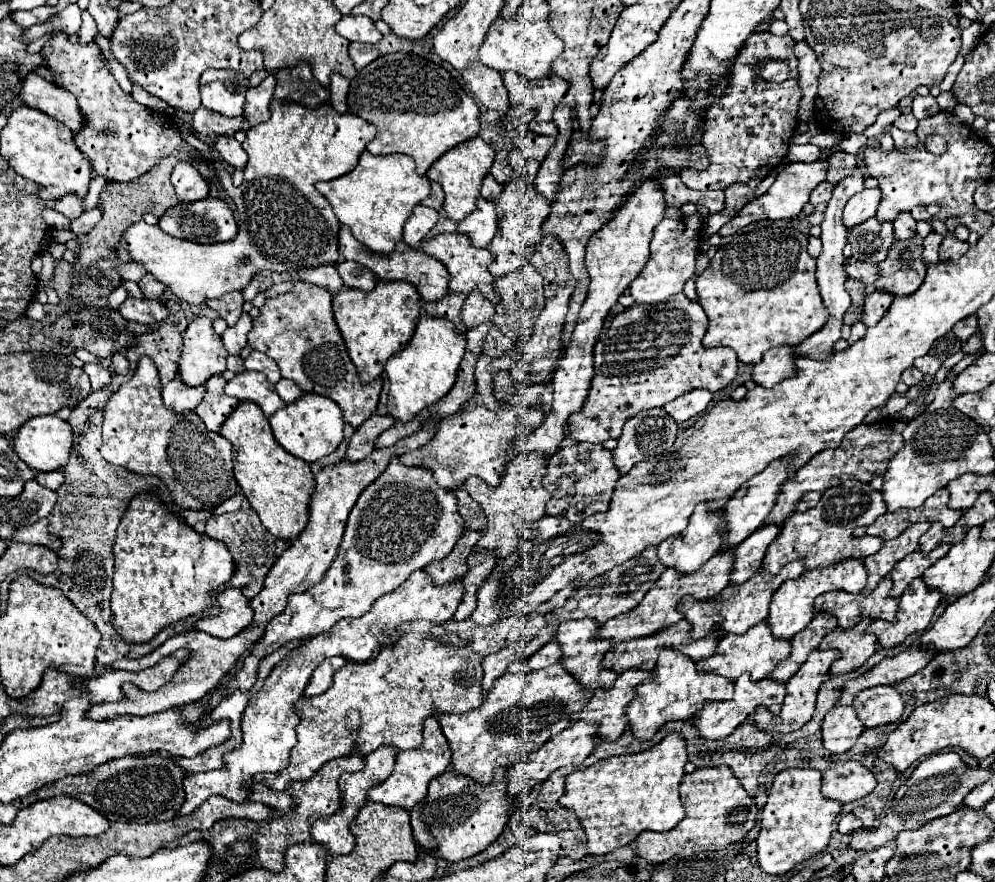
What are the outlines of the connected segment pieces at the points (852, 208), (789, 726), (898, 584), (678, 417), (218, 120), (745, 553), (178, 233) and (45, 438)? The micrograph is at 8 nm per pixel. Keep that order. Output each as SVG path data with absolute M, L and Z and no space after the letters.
M879 188L863 190L855 194L855 198L851 198L843 210L843 226L851 230L851 226L859 226L859 222L865 222L867 218L871 218L879 206L879 198L881 198Z
M813 650L807 658L807 662L799 668L799 672L795 674L795 678L791 678L787 682L787 696L785 696L785 702L783 702L783 708L781 708L781 714L779 716L771 716L771 712L767 708L757 708L753 712L753 722L759 726L759 730L767 730L767 732L781 732L781 734L787 734L787 732L793 732L793 730L799 730L803 724L807 724L813 716L813 710L815 710L815 698L817 698L817 690L823 682L823 678L829 674L829 666L833 664L833 660L839 658L839 650L827 650L827 652L821 652L821 650Z
M941 544L937 546L931 554L923 554L923 552L913 552L913 554L907 554L903 560L899 560L895 564L895 568L891 570L889 578L893 580L893 588L889 590L891 598L899 598L905 588L919 576L923 576L923 572L927 570L927 566L933 566L939 558L943 558L949 550L949 544Z
M691 390L691 392L675 398L673 402L669 402L665 406L665 410L667 410L669 416L675 418L677 424L683 424L689 418L701 414L709 406L709 402L711 402L711 392L707 392L707 390Z
M203 106L195 110L193 122L191 122L193 130L197 134L203 134L203 136L211 136L211 134L221 136L221 134L227 134L227 132L231 136L233 132L237 132L241 128L241 124L243 124L243 116L227 118L227 116L215 114L215 112L211 112L211 110L203 108Z
M769 524L755 530L749 538L745 538L735 550L735 570L731 570L731 584L747 582L755 572L761 570L763 556L767 546L777 538L779 526Z
M203 198L199 202L181 202L179 206L173 206L159 218L159 228L175 238L199 242L199 244L215 244L215 242L227 242L233 240L237 234L237 224L233 218L233 210L229 204L221 198Z
M53 414L53 416L35 416L35 418L27 420L17 430L17 436L13 440L13 450L29 468L39 470L39 472L51 472L51 470L59 470L67 464L71 444L73 444L71 426Z

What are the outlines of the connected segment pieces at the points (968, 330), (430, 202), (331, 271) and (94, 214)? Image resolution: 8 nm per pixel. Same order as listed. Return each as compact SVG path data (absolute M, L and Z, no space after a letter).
M967 316L967 318L963 318L963 320L959 320L955 326L953 326L953 334L961 340L961 342L965 342L971 334L975 334L979 328L977 328L977 318L975 316Z
M431 182L431 194L423 200L423 206L429 206L437 212L441 212L441 206L443 206L443 190L437 182Z
M319 266L319 268L311 268L311 270L299 270L299 276L305 282L311 282L315 286L329 290L331 294L337 294L345 288L335 266Z
M93 208L91 212L85 212L85 214L81 214L79 218L75 218L75 220L71 222L69 230L71 230L73 234L77 234L77 236L85 236L85 234L89 234L89 230L91 230L99 220L101 220L101 210L99 210L99 208Z

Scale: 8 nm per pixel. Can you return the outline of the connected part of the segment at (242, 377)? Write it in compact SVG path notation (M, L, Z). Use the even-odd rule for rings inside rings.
M245 370L241 374L235 374L235 378L227 382L225 392L237 400L255 402L267 418L285 406L285 402L275 392L275 386L267 382L267 376L263 372Z

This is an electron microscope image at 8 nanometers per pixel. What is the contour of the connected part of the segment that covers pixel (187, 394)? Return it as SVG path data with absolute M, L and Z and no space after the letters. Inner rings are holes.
M175 378L163 388L163 404L175 414L183 414L195 410L203 400L203 394L205 394L205 386L189 388L179 378Z

